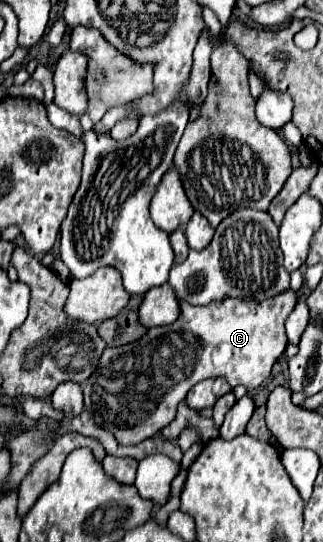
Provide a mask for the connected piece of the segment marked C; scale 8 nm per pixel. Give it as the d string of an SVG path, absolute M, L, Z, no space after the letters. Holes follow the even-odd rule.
M291 289L285 291L283 295L275 295L265 301L225 299L205 306L181 303L181 315L169 327L149 329L149 333L135 343L129 343L123 347L107 347L103 351L95 373L91 375L91 379L83 389L85 409L93 415L95 423L111 431L121 445L137 445L153 437L167 423L171 423L175 419L177 405L185 399L189 389L207 377L225 377L233 389L237 385L245 385L247 389L257 389L271 375L275 361L283 355L287 347L287 335L283 325L289 313L293 311L295 303L297 303L297 295ZM101 371L107 371L105 373L107 379L131 379L131 381L125 385L121 395L113 395L97 385L97 379L103 377Z

